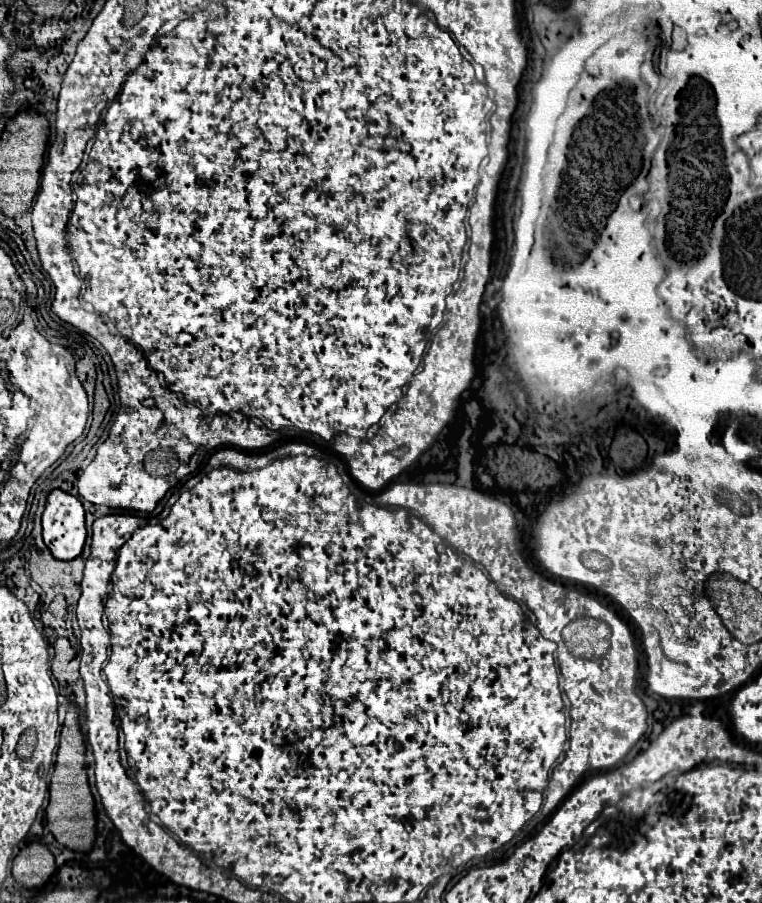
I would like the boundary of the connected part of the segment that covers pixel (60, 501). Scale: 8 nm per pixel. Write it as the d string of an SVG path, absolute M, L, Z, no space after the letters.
M55 489L43 511L43 541L51 555L61 561L75 559L85 543L85 511L77 497Z

